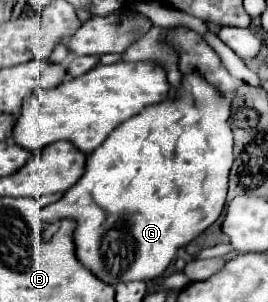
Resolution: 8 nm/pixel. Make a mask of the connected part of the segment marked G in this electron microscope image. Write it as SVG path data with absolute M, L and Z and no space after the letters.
M183 76L179 100L149 106L135 118L129 118L115 128L107 140L87 156L85 174L63 194L55 204L41 208L41 230L35 232L37 242L45 244L63 218L75 222L73 240L75 254L87 270L91 270L105 284L119 284L131 280L161 278L175 258L179 248L185 248L193 238L205 232L223 212L227 198L229 170L233 164L233 138L229 128L229 102L219 102L199 78Z

